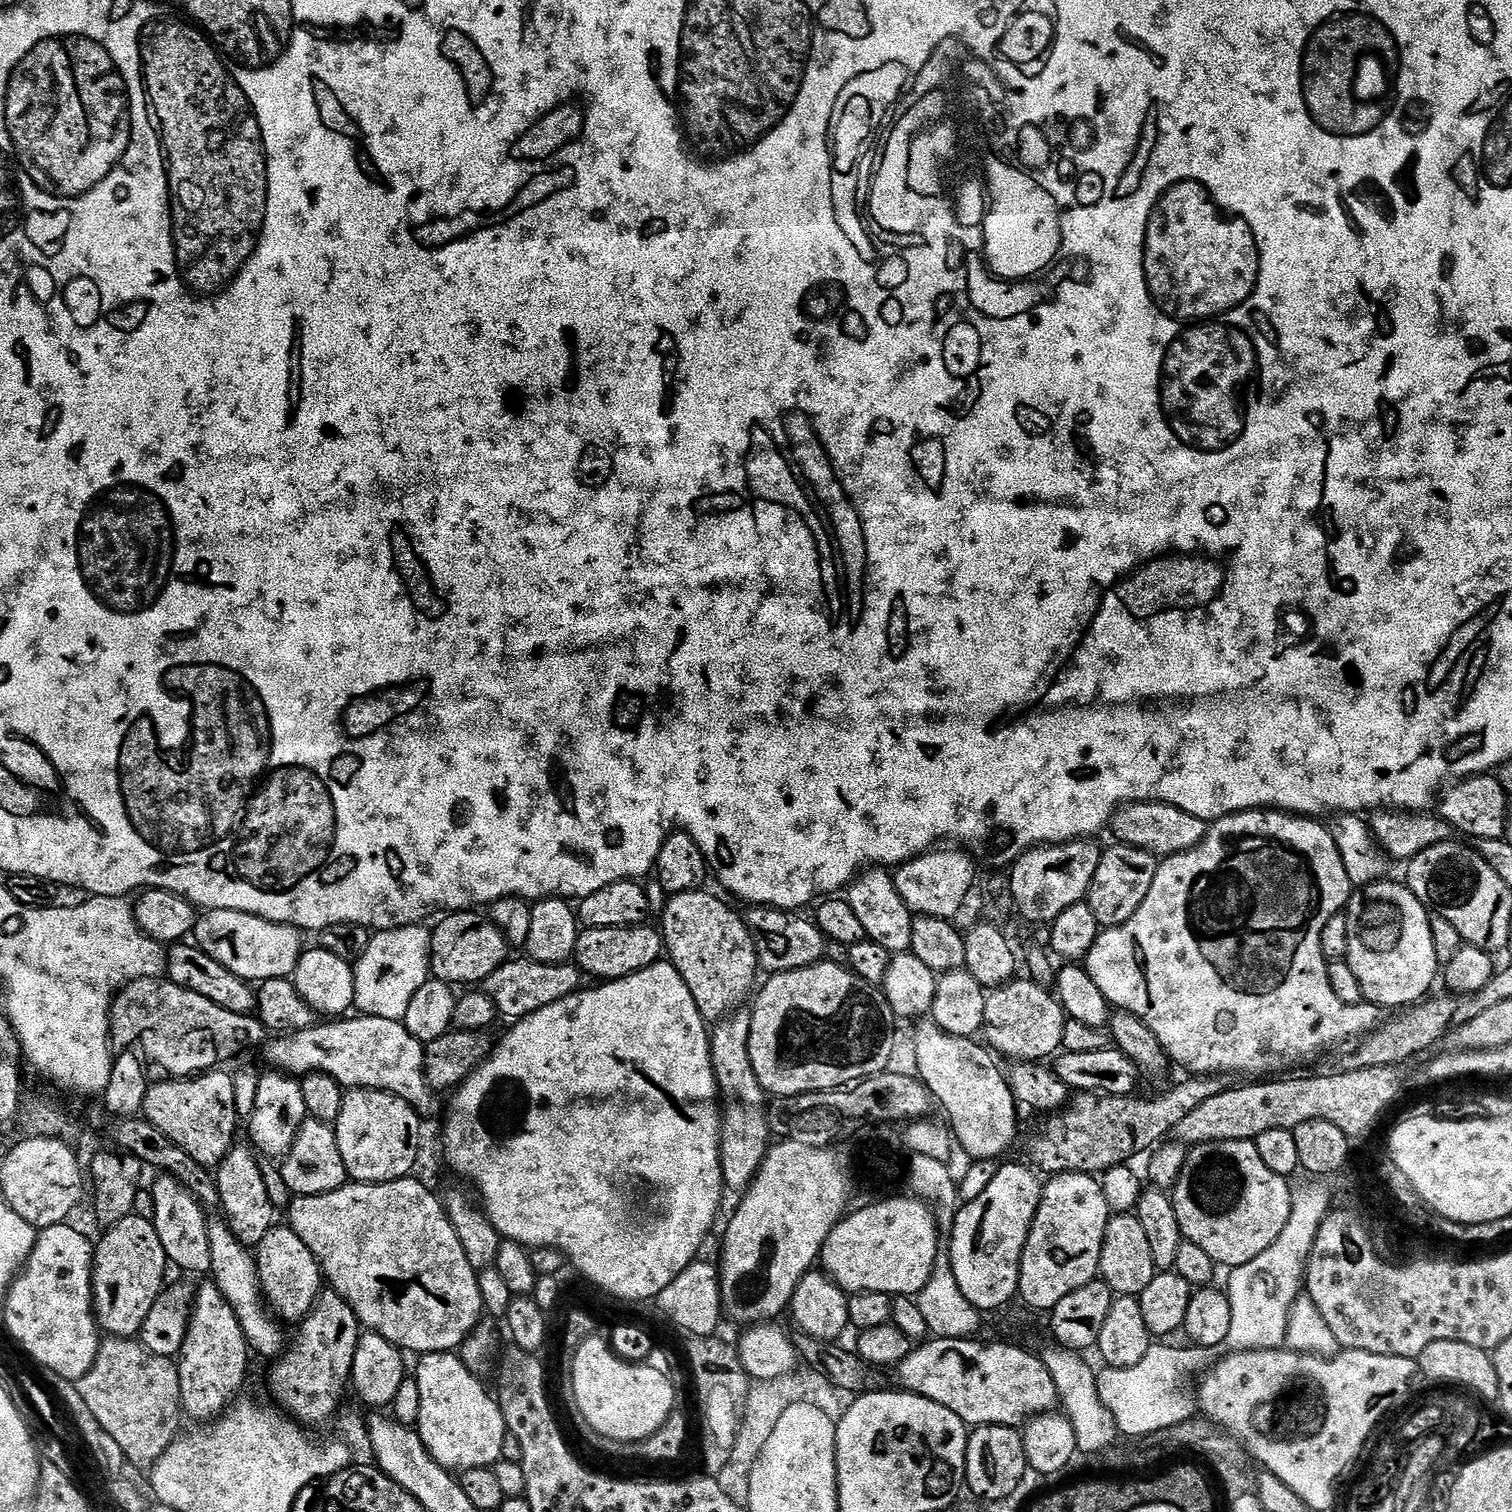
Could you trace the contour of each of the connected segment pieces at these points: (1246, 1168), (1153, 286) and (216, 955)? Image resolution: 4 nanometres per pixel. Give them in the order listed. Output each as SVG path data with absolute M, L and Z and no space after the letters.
M1220 1140L1218 1143L1206 1143L1193 1147L1188 1153L1187 1160L1183 1161L1181 1174L1178 1178L1176 1186L1172 1190L1173 1204L1175 1206L1175 1214L1178 1215L1178 1224L1180 1235L1184 1240L1193 1242L1194 1246L1199 1246L1211 1260L1219 1267L1228 1270L1237 1268L1238 1266L1246 1265L1252 1262L1254 1258L1258 1258L1262 1251L1268 1249L1274 1241L1277 1240L1278 1235L1282 1234L1282 1229L1286 1226L1286 1221L1290 1216L1290 1206L1292 1205L1292 1191L1289 1181L1278 1174L1274 1174L1262 1158L1259 1157L1258 1148L1255 1141L1251 1140Z
M1184 180L1157 200L1148 220L1144 273L1152 303L1164 315L1176 322L1207 322L1251 298L1260 277L1260 255L1244 220L1221 218L1207 190L1196 180Z
M229 908L205 911L194 925L194 943L214 962L230 970L245 982L282 980L291 977L300 961L301 933L291 924L275 924L254 914L235 912Z

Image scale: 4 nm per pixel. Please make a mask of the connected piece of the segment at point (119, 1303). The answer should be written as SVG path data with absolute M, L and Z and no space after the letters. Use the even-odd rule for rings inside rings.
M139 1214L122 1218L117 1225L109 1227L103 1234L105 1236L101 1238L100 1244L98 1240L95 1245L92 1262L92 1298L96 1319L99 1327L109 1337L132 1338L139 1333L146 1322L146 1314L150 1314L150 1306L154 1306L154 1302L166 1287L166 1257L162 1250L162 1238L158 1238L155 1223L149 1217L147 1220ZM134 1244L138 1244L140 1248L148 1248L140 1252L150 1254L138 1254L138 1246Z

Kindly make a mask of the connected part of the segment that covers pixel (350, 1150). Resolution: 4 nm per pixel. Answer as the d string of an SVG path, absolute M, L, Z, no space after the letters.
M354 1088L345 1091L344 1101L342 1102L342 1110L338 1114L336 1123L334 1125L336 1129L336 1141L338 1142L338 1154L342 1154L342 1162L346 1166L348 1171L348 1180L356 1181L362 1184L382 1184L388 1182L394 1182L395 1180L402 1179L409 1175L413 1171L416 1164L416 1151L420 1148L420 1120L415 1108L411 1104L406 1103L400 1096L395 1096L392 1092L379 1092L373 1088Z

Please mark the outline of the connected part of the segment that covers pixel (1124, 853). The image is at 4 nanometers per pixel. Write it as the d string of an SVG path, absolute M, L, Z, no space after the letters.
M1119 842L1113 845L1113 848L1105 847L1101 851L1098 870L1094 870L1094 878L1090 882L1086 897L1090 914L1094 914L1101 930L1117 928L1134 918L1134 910L1138 910L1138 906L1142 906L1142 898L1150 894L1158 863L1157 857L1141 848Z

